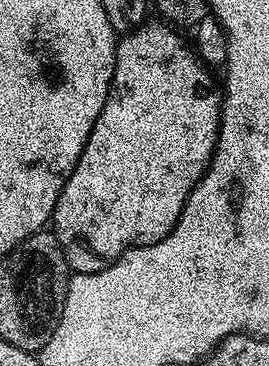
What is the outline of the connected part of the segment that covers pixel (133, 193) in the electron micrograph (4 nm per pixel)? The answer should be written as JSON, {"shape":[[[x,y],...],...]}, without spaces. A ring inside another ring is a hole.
{"shape":[[[146,21],[144,24],[130,30],[117,44],[117,59],[115,60],[115,72],[111,80],[111,88],[107,96],[107,104],[103,104],[103,112],[99,112],[99,120],[91,128],[91,136],[87,136],[87,142],[67,184],[63,184],[63,192],[59,192],[59,200],[53,209],[51,219],[52,233],[57,236],[57,243],[65,258],[69,262],[70,271],[73,274],[90,274],[107,268],[117,257],[132,246],[149,246],[152,242],[163,240],[175,228],[179,216],[189,199],[189,193],[195,188],[195,184],[205,175],[205,170],[213,160],[217,149],[217,125],[221,122],[221,94],[213,87],[213,78],[210,67],[206,66],[197,57],[197,51],[180,38],[178,31],[164,21]]]}

